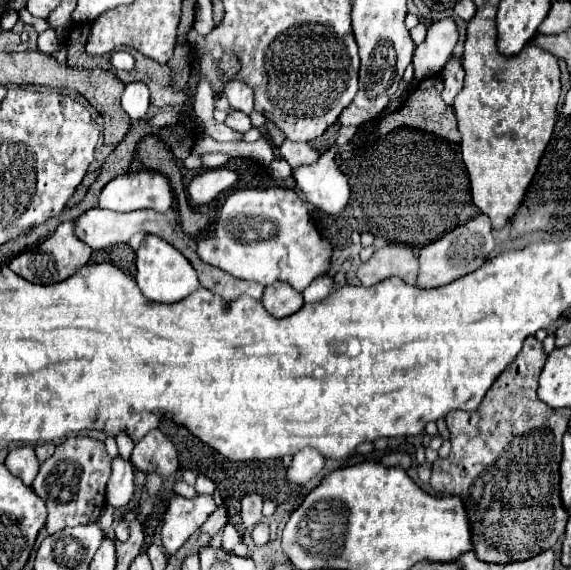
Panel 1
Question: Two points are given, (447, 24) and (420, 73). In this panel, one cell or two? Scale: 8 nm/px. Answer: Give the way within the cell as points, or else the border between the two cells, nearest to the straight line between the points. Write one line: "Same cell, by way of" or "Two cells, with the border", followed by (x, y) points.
Same cell, by way of (431, 48)

